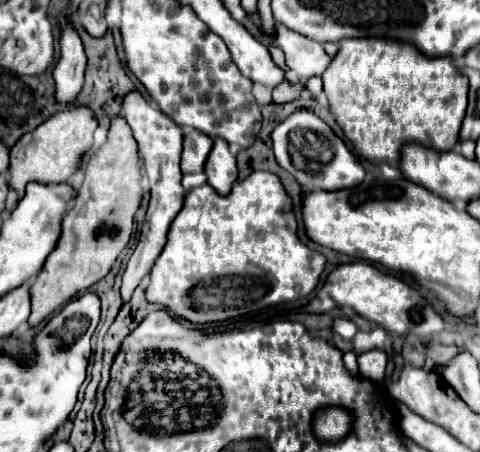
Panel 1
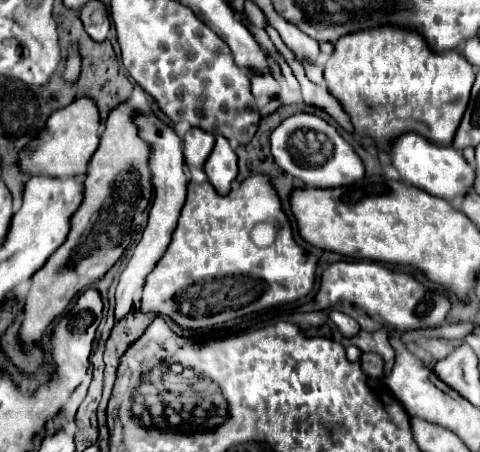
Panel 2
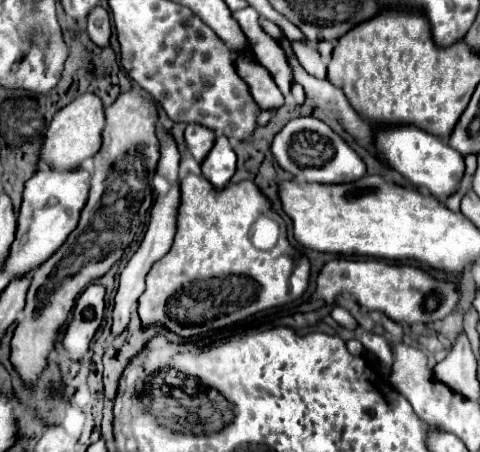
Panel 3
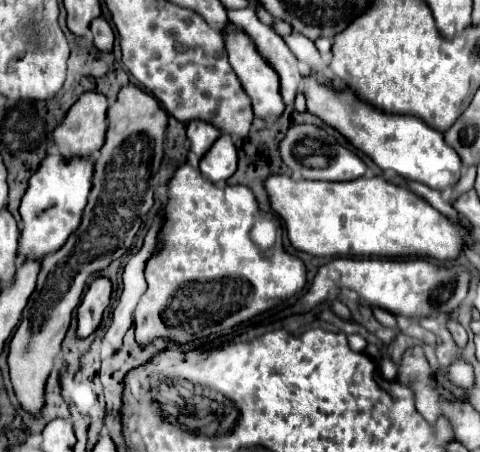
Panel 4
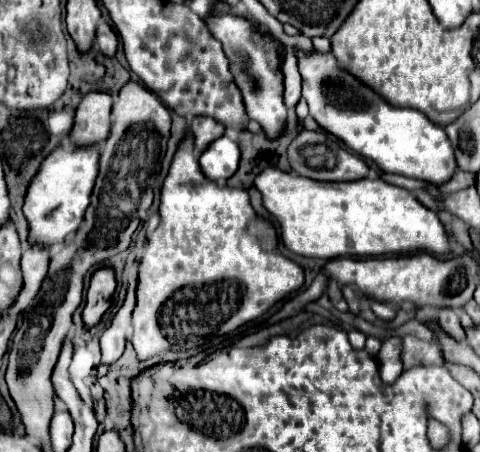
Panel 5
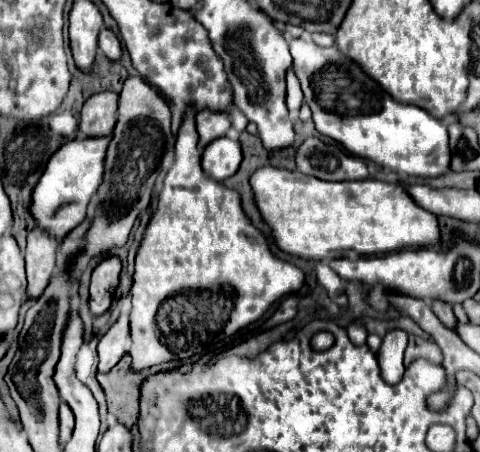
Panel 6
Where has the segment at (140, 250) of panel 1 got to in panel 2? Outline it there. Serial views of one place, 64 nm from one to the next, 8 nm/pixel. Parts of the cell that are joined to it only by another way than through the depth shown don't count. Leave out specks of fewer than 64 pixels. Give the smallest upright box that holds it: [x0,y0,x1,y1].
[116,112,188,320]

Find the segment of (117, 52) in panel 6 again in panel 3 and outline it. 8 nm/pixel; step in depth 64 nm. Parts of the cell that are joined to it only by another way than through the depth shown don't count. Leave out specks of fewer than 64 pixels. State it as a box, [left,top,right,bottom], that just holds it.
[86,6,110,46]

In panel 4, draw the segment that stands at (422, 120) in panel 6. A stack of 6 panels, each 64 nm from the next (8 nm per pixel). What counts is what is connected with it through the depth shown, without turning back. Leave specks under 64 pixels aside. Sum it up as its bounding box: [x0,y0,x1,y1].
[302,78,462,190]

